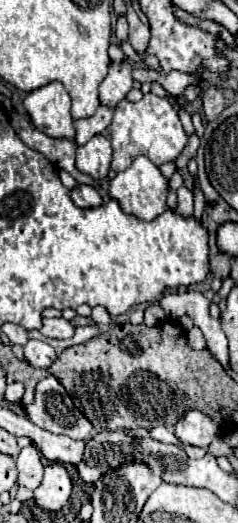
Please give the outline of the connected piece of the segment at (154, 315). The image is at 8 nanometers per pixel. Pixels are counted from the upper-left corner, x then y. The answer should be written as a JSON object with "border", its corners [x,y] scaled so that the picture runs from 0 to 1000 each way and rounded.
{"border":[[[622,581],[622,589],[605,593],[605,620],[613,623],[664,623],[689,612],[697,612],[689,593],[672,593],[664,581]]]}

